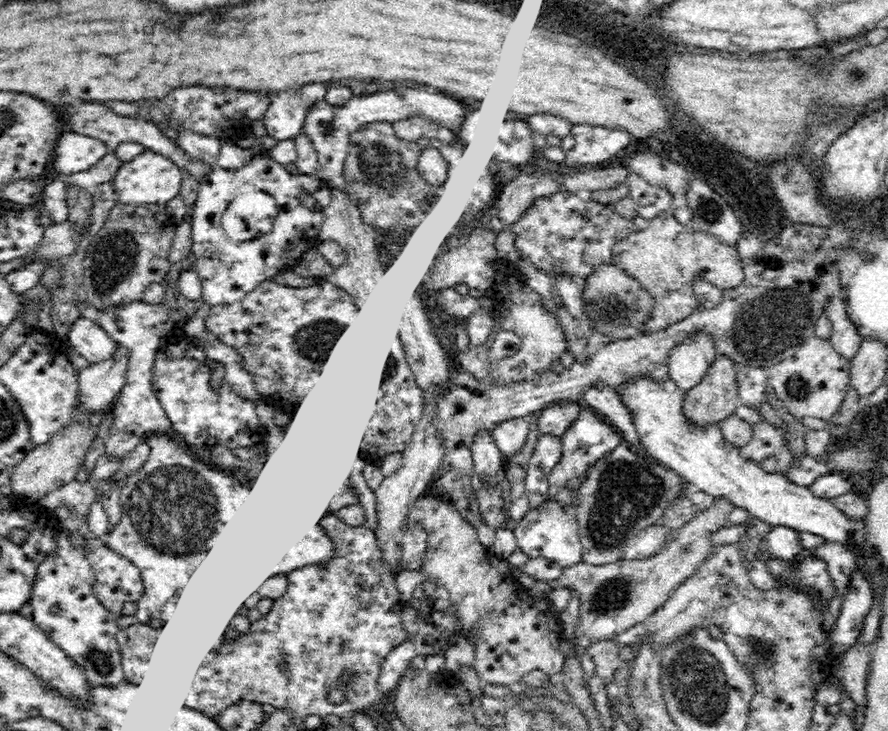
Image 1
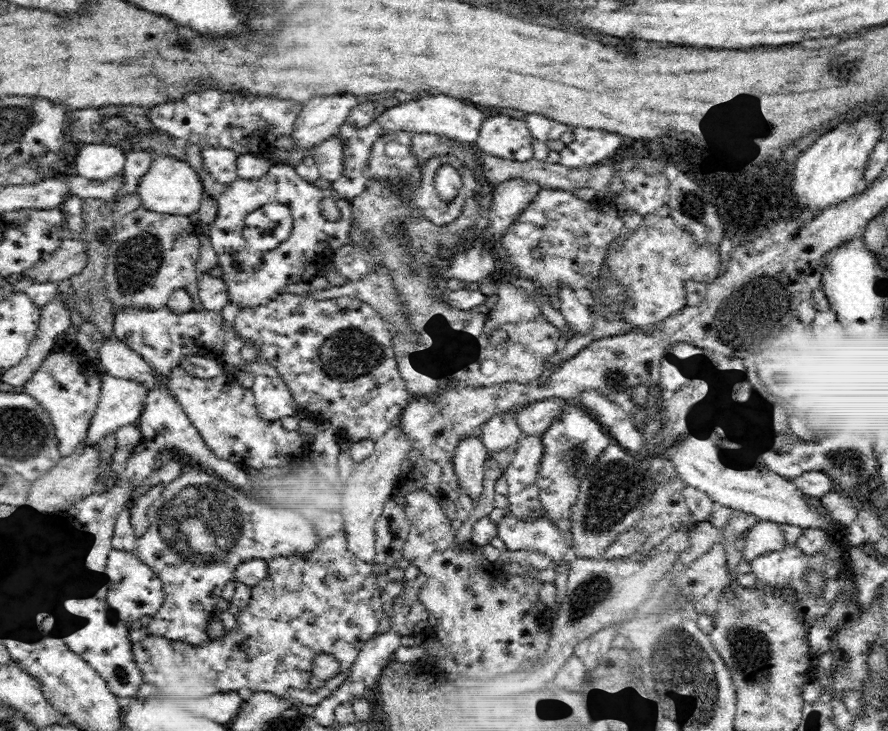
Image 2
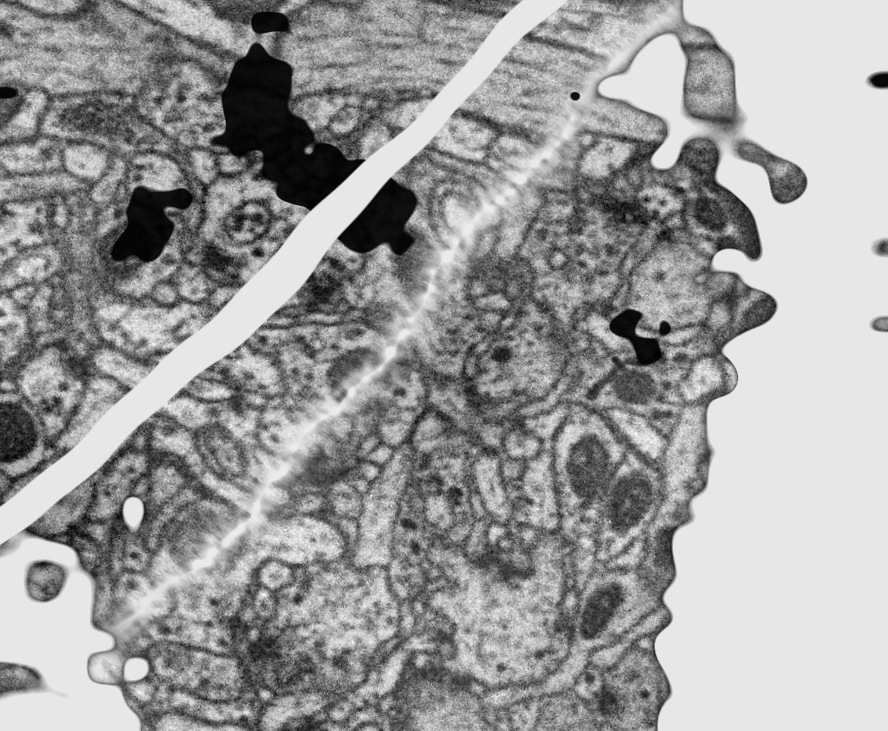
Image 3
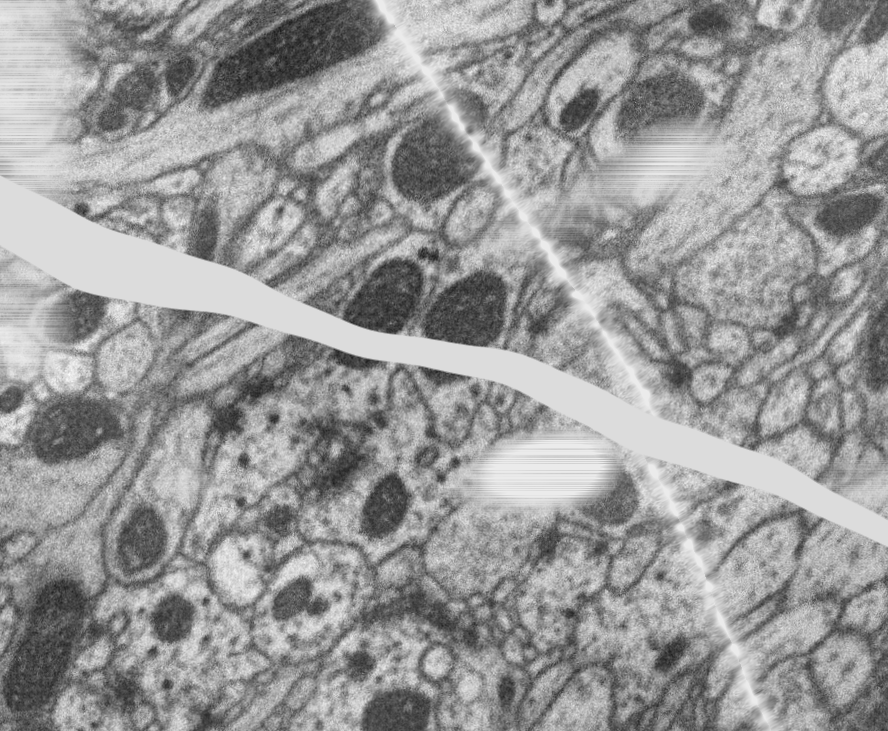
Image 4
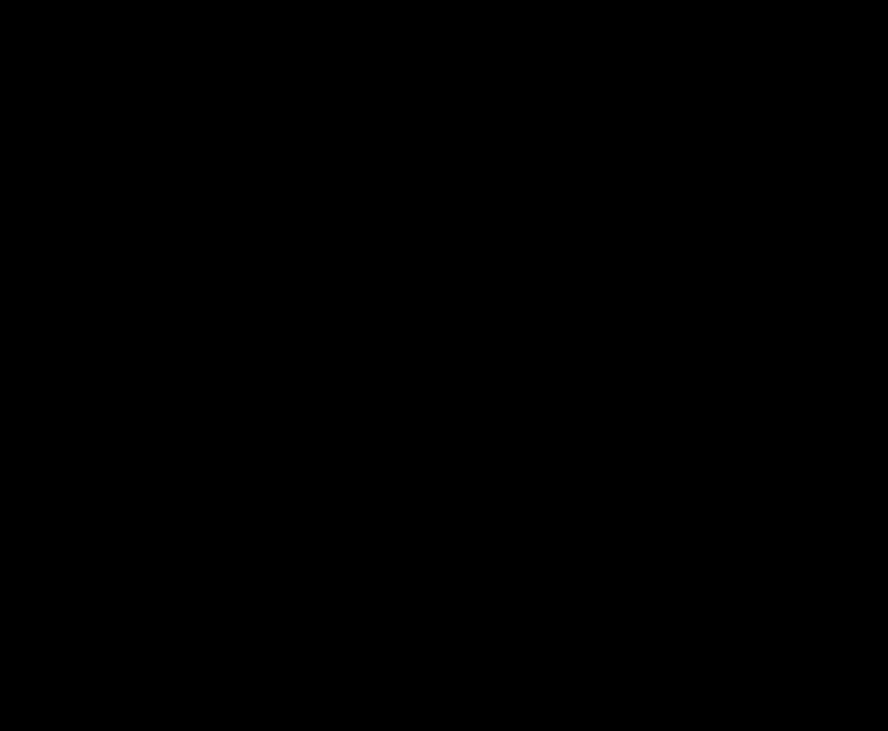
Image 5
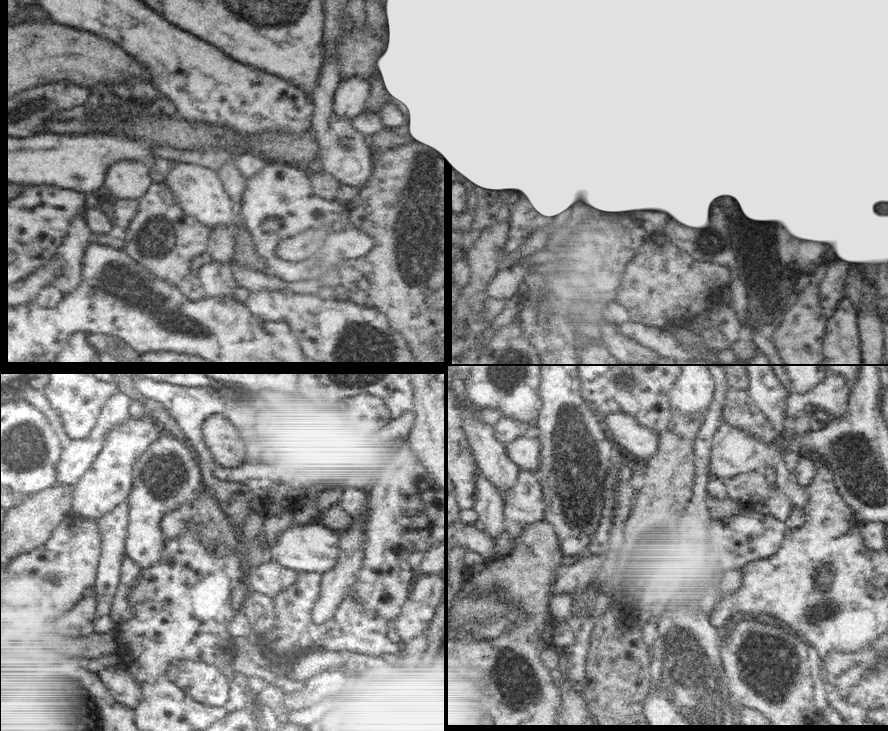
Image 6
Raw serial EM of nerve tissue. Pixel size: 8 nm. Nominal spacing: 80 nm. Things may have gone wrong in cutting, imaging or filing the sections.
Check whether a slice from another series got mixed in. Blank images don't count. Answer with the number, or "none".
4

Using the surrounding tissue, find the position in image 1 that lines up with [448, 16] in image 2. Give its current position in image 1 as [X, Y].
[430, 6]

